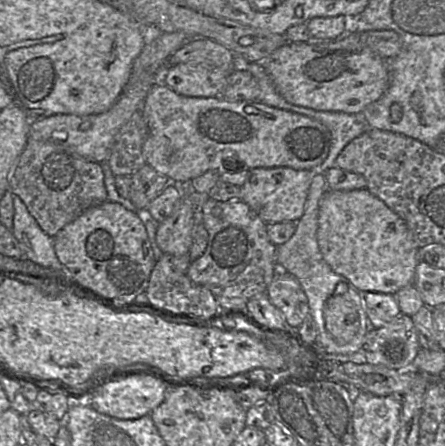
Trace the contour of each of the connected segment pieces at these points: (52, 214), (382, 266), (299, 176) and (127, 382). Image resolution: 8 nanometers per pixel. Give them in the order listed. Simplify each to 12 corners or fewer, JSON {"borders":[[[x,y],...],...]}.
{"borders":[[[29,137],[9,189],[50,237],[107,201],[99,163]],[[328,189],[317,241],[357,290],[414,284],[420,249],[368,189]],[[320,166],[252,168],[244,201],[266,223],[297,222]],[[152,376],[106,383],[86,403],[107,416],[137,419],[167,387]]]}

